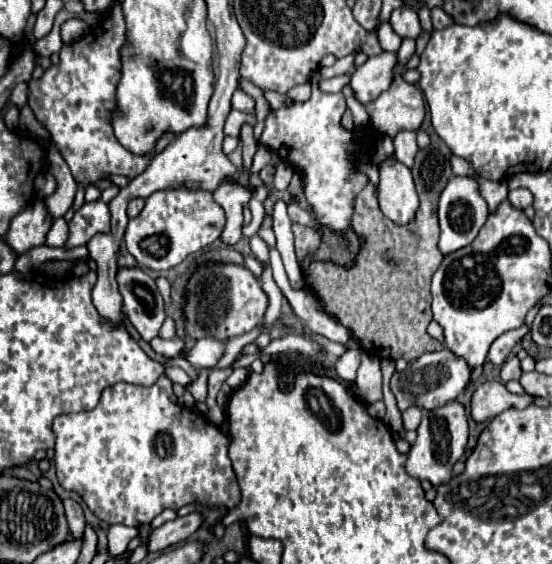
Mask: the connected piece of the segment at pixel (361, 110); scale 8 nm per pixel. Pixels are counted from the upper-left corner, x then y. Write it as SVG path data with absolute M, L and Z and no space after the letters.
M349 85L343 88L342 93L346 98L347 107L351 110L354 126L356 128L365 126L369 121L369 116L365 107L356 100L353 95L353 90Z

